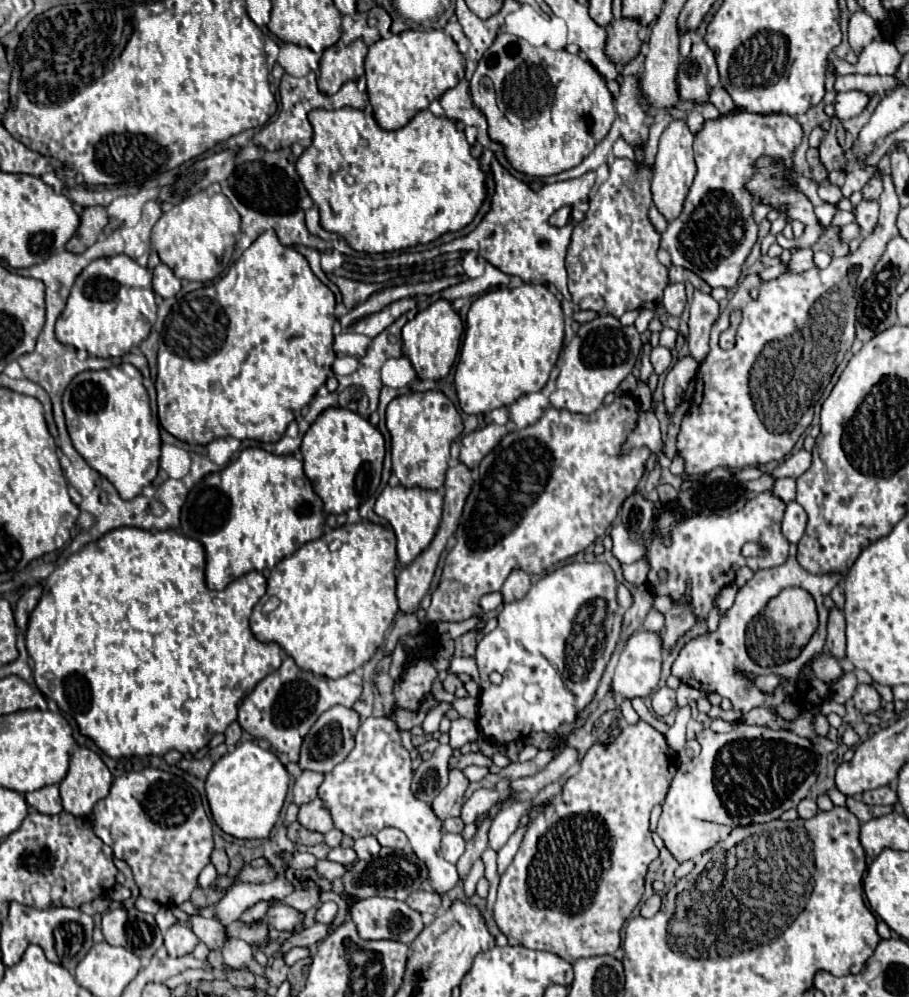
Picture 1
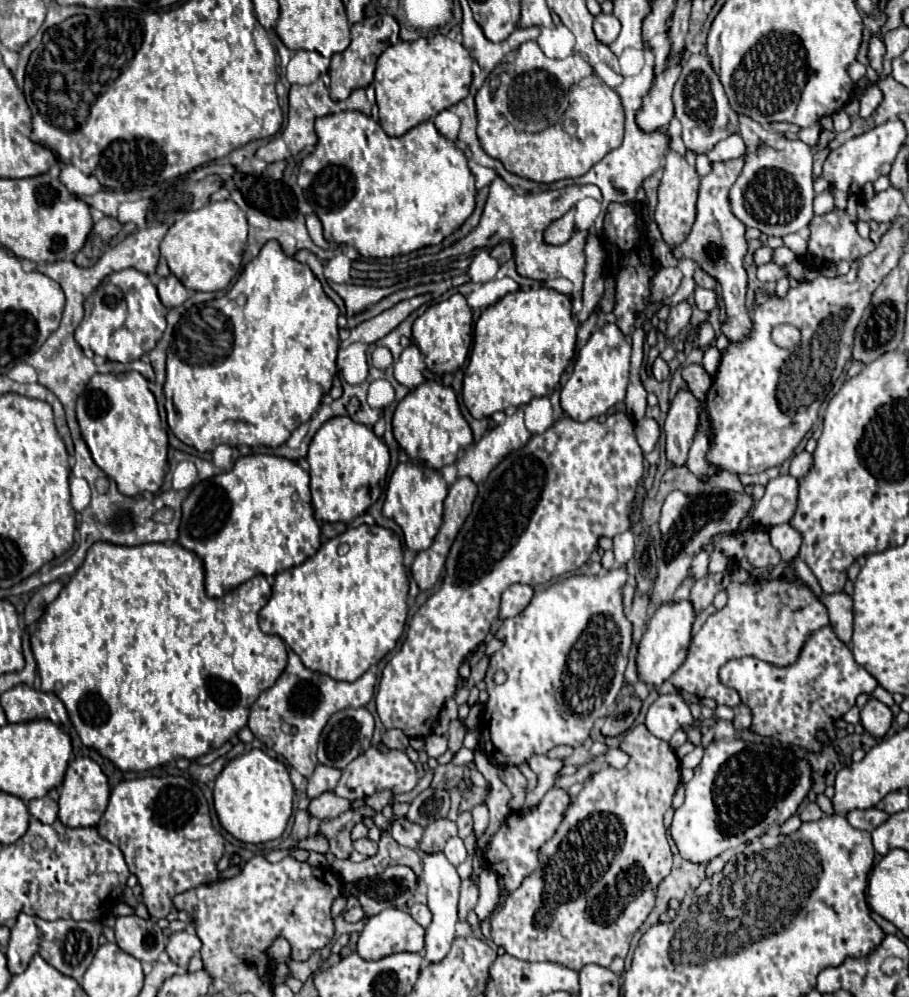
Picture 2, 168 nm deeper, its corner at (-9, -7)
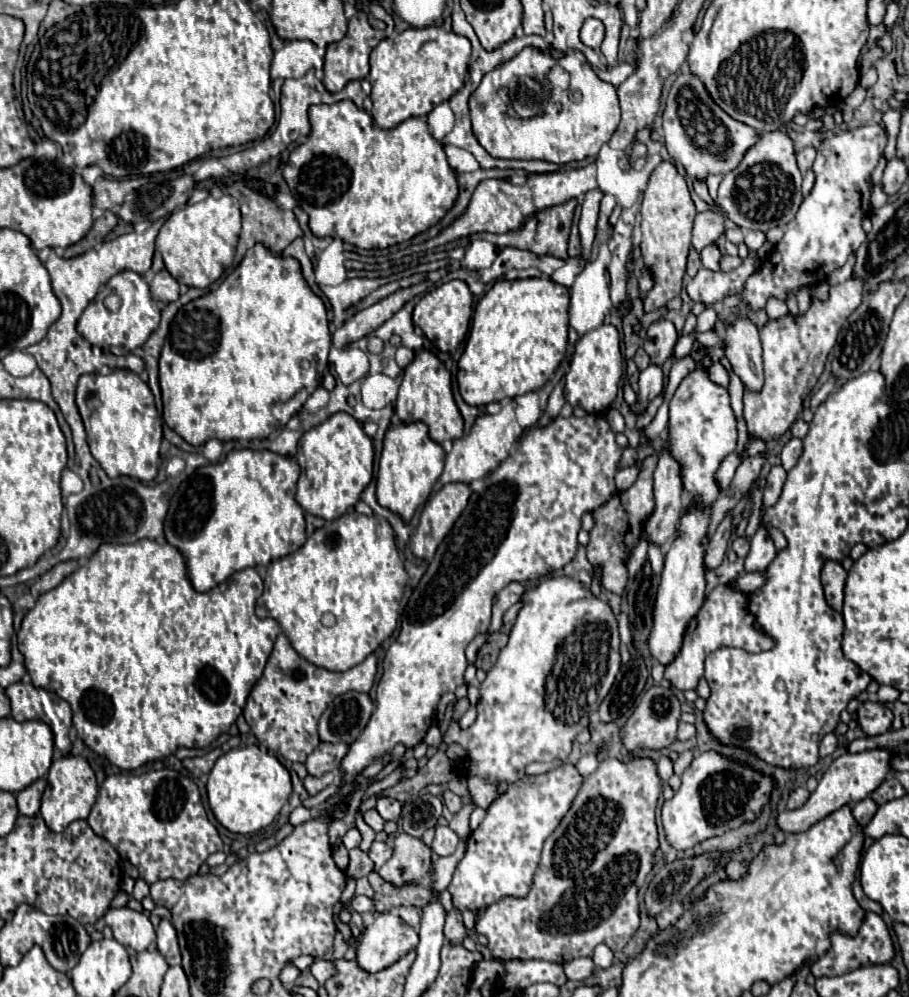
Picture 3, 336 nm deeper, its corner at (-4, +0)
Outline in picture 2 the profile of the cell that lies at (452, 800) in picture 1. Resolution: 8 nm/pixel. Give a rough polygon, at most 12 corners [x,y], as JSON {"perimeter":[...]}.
{"perimeter":[[448,817],[436,819],[424,831],[420,849],[444,849],[458,827]]}

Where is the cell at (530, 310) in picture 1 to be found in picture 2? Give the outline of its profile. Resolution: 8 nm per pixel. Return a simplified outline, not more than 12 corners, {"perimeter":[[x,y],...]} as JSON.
{"perimeter":[[548,287],[482,311],[464,373],[474,419],[556,389],[572,303]]}

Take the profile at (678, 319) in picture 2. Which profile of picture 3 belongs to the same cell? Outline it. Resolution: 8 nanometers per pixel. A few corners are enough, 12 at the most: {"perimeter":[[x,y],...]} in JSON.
{"perimeter":[[669,320],[649,326],[643,348],[651,364],[663,366],[677,342]]}

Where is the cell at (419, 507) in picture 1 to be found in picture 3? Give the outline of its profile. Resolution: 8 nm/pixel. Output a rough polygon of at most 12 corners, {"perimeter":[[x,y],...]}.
{"perimeter":[[423,422],[391,424],[381,506],[411,520],[445,466]]}

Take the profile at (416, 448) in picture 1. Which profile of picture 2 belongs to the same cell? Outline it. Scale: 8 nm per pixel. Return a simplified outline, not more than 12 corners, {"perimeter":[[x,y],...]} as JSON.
{"perimeter":[[424,381],[392,427],[408,461],[440,471],[472,443],[454,389]]}

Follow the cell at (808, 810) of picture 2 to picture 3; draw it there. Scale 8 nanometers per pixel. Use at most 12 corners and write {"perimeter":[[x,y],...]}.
{"perimeter":[[795,788],[787,800],[787,808],[799,808],[807,802],[809,790]]}

